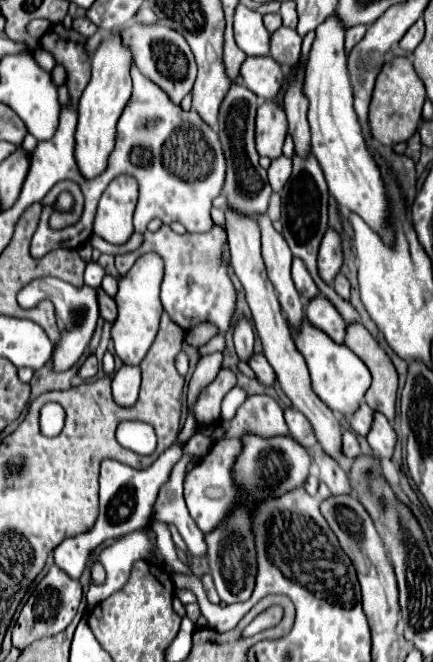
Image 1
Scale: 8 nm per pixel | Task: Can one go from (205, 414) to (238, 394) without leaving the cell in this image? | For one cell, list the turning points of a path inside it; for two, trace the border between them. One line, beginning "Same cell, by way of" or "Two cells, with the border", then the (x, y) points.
Two cells, with the border (221, 420), (222, 401), (224, 400), (224, 397), (236, 386)

